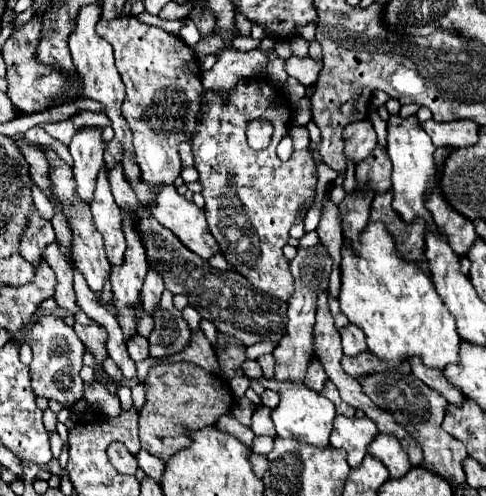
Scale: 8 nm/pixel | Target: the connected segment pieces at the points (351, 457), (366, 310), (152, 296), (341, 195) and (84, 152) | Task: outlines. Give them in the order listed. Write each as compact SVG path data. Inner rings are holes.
M337 415L331 431L331 445L347 451L349 467L359 467L367 455L369 443L375 439L377 427L369 417L343 417Z
M381 221L369 223L357 241L345 241L341 247L341 311L351 323L361 327L367 337L371 353L379 359L401 361L411 357L423 357L423 363L433 369L443 369L447 363L459 357L459 335L455 329L455 319L447 311L447 305L439 297L431 277L415 261L403 259L397 249L391 233Z
M149 267L145 281L143 281L143 287L141 287L141 301L143 301L143 307L147 313L151 313L151 309L155 309L155 305L159 303L163 289L165 287L163 287L161 273L155 267Z
M345 174L338 175L338 179L336 179L334 183L334 187L330 193L330 199L335 203L336 205L339 205L341 201L345 198L346 193L343 188L343 180L345 179Z
M87 127L75 133L69 151L73 155L73 173L77 181L77 193L83 201L91 201L91 193L95 191L95 177L103 167L103 151L105 141L101 137L101 127Z

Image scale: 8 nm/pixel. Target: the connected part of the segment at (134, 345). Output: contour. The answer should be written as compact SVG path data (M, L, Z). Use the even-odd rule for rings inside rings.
M135 335L135 337L129 339L129 343L125 343L125 345L127 345L127 351L129 351L129 357L131 357L135 363L147 359L147 355L149 355L149 343L147 343L145 337Z

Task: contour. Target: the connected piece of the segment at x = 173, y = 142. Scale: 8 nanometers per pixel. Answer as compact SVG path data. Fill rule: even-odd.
M129 15L111 21L101 19L97 33L111 43L115 67L127 87L121 113L133 133L133 153L141 181L153 189L173 185L183 169L177 145L191 139L191 133L195 133L199 97L203 97L197 57L181 37Z

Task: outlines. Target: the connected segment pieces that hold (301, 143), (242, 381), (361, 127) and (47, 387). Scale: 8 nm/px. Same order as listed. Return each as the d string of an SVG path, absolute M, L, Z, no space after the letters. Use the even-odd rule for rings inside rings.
M291 125L289 133L291 133L291 139L293 139L293 149L295 149L295 151L309 147L309 131L307 131L307 127Z
M236 376L229 382L229 386L235 397L243 397L249 388L249 383L249 378Z
M367 119L347 125L347 129L343 131L343 139L345 139L345 157L353 159L357 163L363 157L367 157L371 153L371 149L377 147L375 129L373 129L371 121L367 121Z
M41 315L39 321L27 331L25 343L33 349L33 363L29 367L33 393L45 399L57 399L59 403L73 403L83 397L83 381L79 371L83 367L85 345L73 331L73 327L65 325L59 315Z

